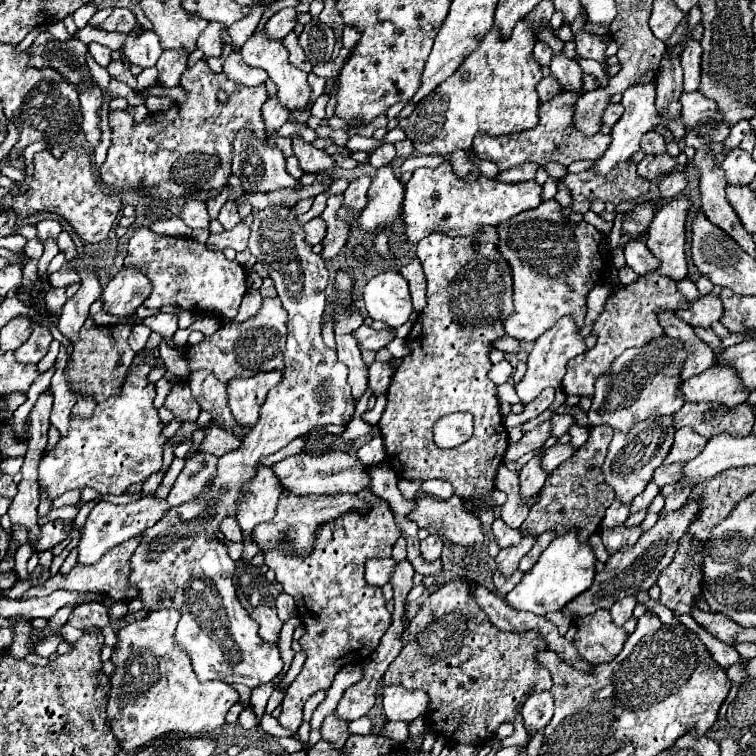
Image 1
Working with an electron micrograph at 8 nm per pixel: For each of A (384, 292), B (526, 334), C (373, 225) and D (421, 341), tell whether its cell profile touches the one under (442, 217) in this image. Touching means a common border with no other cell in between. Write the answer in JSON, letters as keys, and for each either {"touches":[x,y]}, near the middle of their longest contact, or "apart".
{"A":"apart","B":{"touches":[519,213]},"C":{"touches":[402,201]},"D":{"touches":[455,236]}}

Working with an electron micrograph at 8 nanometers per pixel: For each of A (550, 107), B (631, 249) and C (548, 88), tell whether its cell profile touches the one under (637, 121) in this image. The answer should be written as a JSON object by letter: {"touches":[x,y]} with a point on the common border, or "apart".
{"A":{"touches":[605,148]},"B":"apart","C":"apart"}

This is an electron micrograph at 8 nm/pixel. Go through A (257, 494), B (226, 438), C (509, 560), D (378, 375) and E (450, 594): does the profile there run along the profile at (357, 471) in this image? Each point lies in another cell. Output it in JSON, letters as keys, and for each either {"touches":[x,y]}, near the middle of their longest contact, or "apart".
{"A":{"touches":[277,478]},"B":"apart","C":"apart","D":"apart","E":"apart"}

